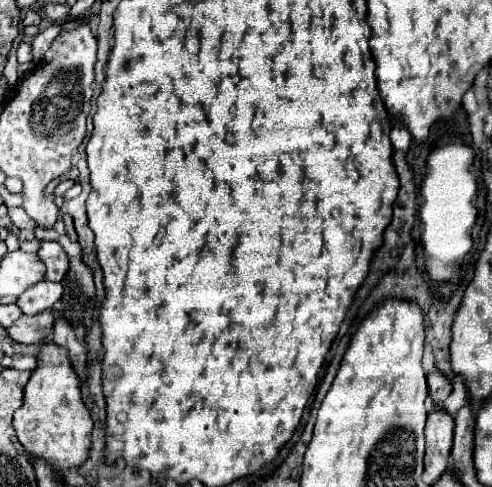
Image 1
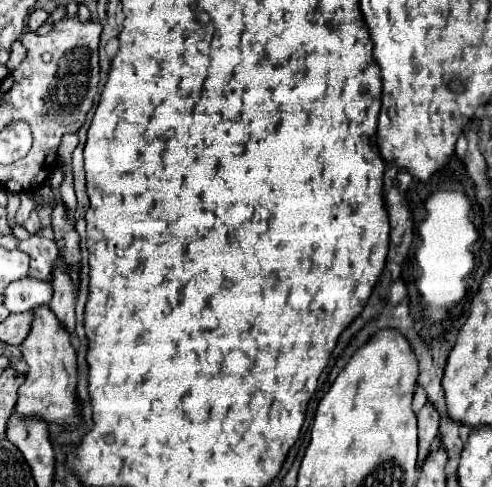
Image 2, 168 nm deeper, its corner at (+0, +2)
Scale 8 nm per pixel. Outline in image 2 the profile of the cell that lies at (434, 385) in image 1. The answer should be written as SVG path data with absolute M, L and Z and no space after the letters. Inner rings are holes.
M427 402L421 408L421 412L417 414L417 420L419 420L417 422L417 430L419 430L419 462L417 462L417 466L421 466L433 448L433 440L437 438L439 414L437 414L435 406L431 402Z

